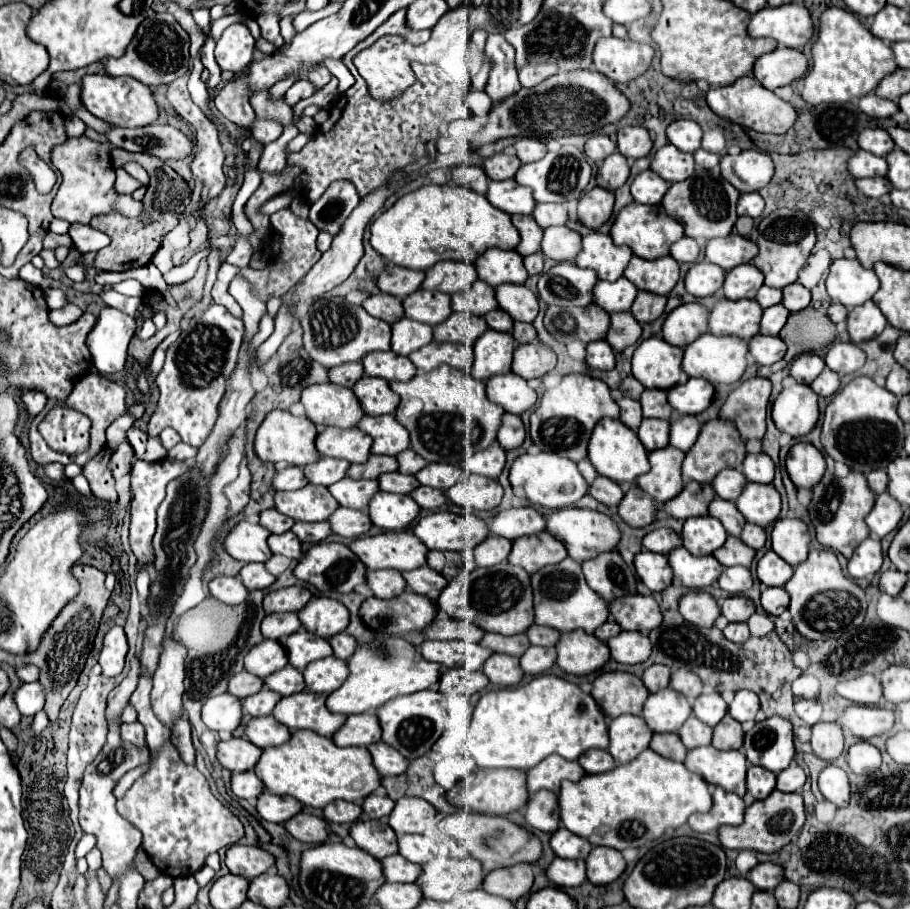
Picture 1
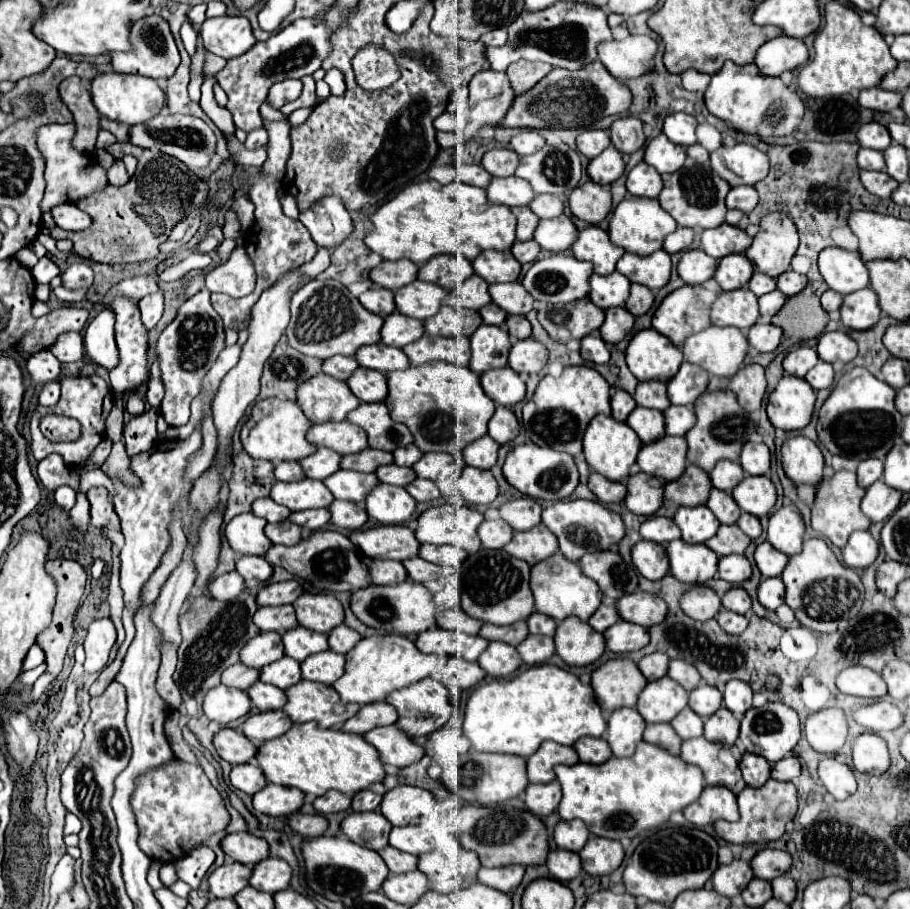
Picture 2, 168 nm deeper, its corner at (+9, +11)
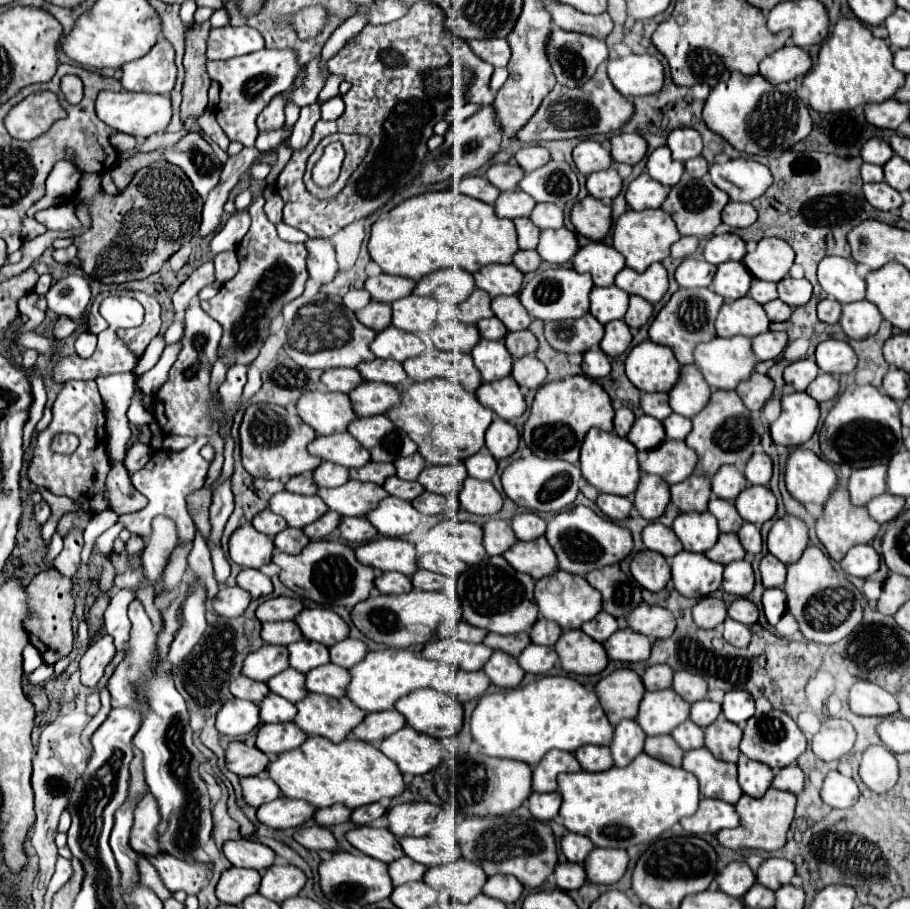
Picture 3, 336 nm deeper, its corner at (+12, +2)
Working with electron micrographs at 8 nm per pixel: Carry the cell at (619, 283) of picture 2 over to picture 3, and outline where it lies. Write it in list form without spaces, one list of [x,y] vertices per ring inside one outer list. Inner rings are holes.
[[[617,286],[593,288],[591,290],[591,314],[601,324],[607,324],[609,320],[619,320],[627,312],[627,300],[629,300],[629,294]]]

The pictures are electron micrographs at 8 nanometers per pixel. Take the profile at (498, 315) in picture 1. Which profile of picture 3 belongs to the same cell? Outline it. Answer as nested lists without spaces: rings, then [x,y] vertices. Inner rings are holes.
[[[495,316],[493,318],[485,318],[485,320],[479,320],[477,322],[477,328],[481,332],[481,338],[487,338],[487,340],[503,340],[505,334],[507,334],[507,328]]]

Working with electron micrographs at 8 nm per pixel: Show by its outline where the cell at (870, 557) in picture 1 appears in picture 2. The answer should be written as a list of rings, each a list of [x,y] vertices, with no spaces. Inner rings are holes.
[[[854,531],[842,549],[844,563],[852,569],[866,569],[878,557],[878,543],[870,531]]]

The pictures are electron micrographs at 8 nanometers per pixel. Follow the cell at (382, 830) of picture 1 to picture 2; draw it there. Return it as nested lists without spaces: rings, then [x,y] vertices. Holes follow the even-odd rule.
[[[350,813],[346,815],[346,819],[342,821],[342,833],[358,843],[364,845],[372,851],[382,851],[384,847],[388,847],[388,835],[390,835],[390,821],[378,813]]]

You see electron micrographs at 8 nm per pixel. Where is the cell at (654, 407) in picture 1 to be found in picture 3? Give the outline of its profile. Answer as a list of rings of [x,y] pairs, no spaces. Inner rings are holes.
[[[641,394],[641,408],[645,414],[657,418],[657,420],[665,420],[673,410],[669,406],[669,396],[667,394]]]

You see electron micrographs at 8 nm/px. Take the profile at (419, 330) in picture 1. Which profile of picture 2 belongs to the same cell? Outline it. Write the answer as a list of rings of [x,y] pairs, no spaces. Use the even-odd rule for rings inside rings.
[[[394,311],[384,319],[384,325],[380,329],[380,341],[390,347],[406,347],[408,343],[414,343],[424,335],[424,325],[418,319],[400,315]]]

